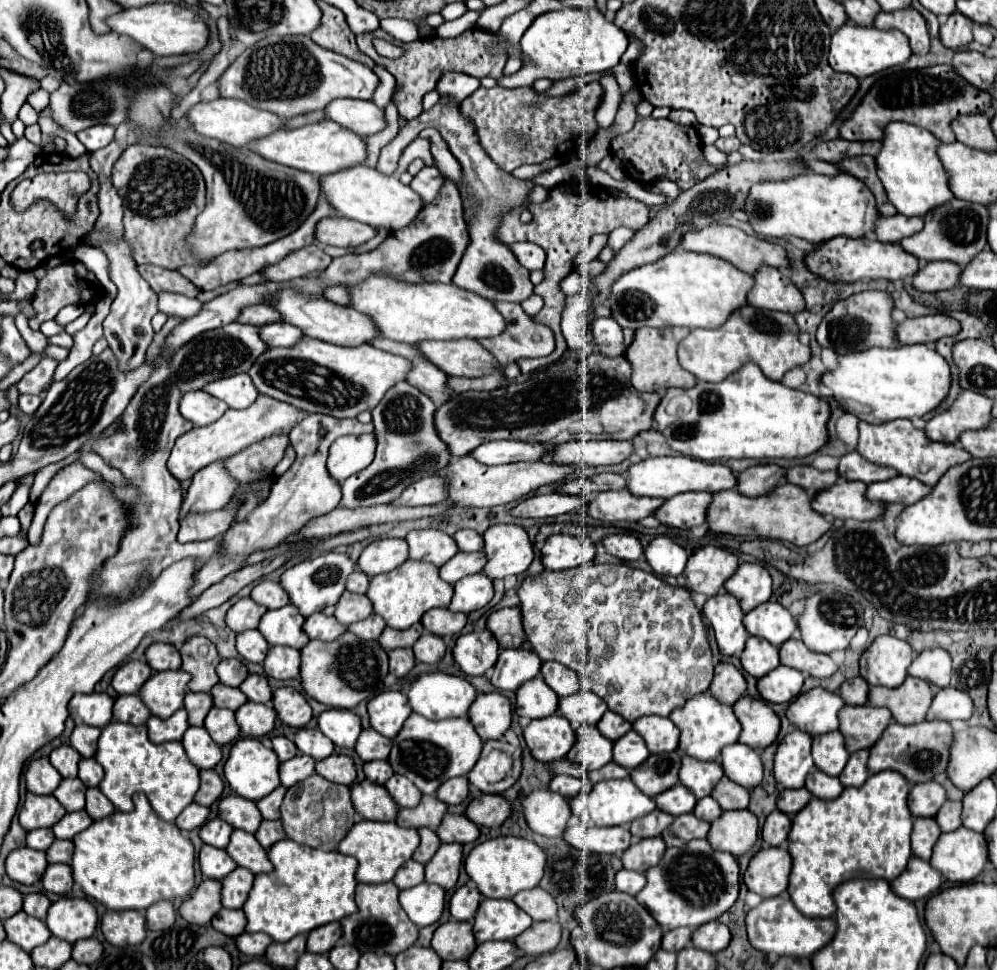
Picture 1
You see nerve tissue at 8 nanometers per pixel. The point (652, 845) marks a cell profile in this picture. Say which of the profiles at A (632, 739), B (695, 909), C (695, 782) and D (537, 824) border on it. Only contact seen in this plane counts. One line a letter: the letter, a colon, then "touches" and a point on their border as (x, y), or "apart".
A: apart
B: touches (659, 863)
C: apart
D: apart

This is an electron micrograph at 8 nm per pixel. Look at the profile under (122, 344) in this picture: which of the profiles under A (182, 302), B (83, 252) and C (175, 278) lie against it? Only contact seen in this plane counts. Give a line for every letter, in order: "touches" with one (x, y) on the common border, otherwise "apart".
A: touches (156, 303)
B: touches (107, 267)
C: touches (145, 281)

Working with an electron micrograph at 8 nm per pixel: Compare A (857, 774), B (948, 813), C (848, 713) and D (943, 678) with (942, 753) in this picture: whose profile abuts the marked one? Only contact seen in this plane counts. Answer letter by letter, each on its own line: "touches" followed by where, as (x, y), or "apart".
A: touches (867, 762)
B: apart
C: touches (881, 735)
D: apart

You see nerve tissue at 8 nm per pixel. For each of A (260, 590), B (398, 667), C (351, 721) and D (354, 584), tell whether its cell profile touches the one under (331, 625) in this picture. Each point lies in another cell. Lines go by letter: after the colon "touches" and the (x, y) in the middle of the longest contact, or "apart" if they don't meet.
A: apart
B: apart
C: apart
D: apart

